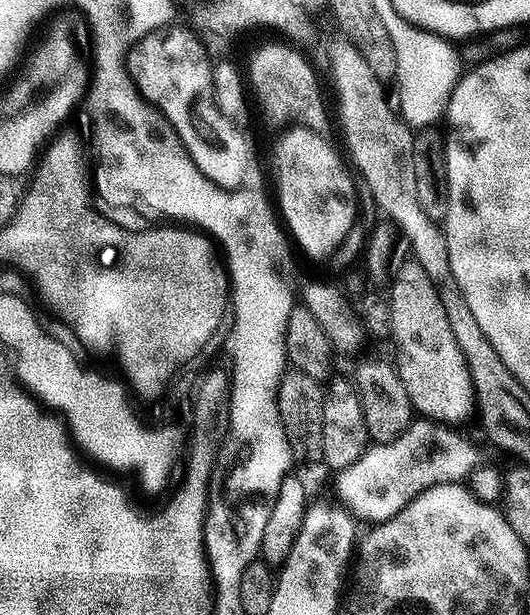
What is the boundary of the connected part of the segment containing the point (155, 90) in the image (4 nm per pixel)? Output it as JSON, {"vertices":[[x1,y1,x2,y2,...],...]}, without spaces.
{"vertices":[[178,24,162,28,147,35,131,47,125,57,125,70,137,88,137,93,153,110,157,111,173,125,173,131,179,136,181,145,189,153,189,161,197,171,210,182,226,192,236,191,245,182,249,174,249,142,240,134,238,127,219,108,213,99,214,63,206,54,205,47,192,29,183,30]]}

